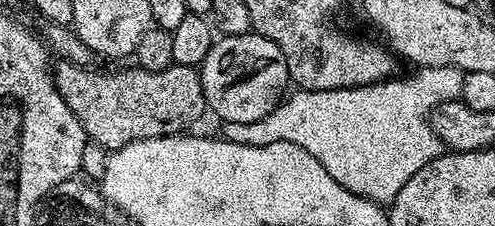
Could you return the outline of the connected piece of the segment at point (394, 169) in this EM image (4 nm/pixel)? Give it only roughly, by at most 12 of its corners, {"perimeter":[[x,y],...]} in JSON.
{"perimeter":[[464,72],[293,90],[242,145],[298,145],[350,193],[391,205],[442,153],[430,116]]}

